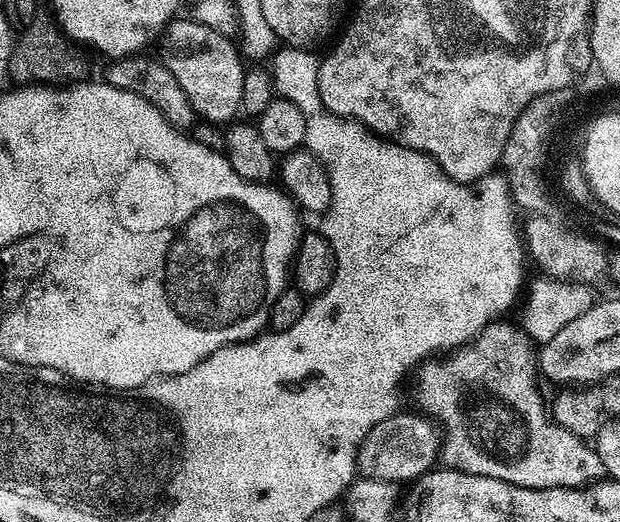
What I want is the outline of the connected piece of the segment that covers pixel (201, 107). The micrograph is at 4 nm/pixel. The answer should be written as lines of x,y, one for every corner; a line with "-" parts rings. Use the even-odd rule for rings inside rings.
182,18
171,19
157,36
157,58
161,59
162,64
170,70
172,77
176,77
176,81
180,81
180,89
184,89
188,101
192,101
192,109
199,120
219,125
229,124
237,116
234,114
242,111
241,94
247,71
247,68
242,65
242,63
244,64
243,56
231,40
230,44
220,32
213,31
210,28
213,26
209,22
199,21
197,18
195,18
196,20

